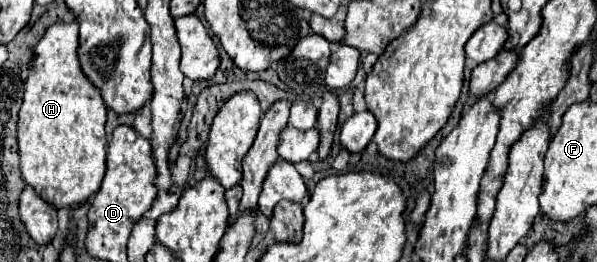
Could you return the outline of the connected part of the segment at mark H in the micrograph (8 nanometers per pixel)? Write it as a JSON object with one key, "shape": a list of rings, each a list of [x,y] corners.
{"shape":[[[77,17],[73,21],[59,21],[51,25],[43,39],[35,49],[35,63],[33,73],[27,77],[25,83],[25,99],[19,111],[17,123],[17,141],[19,141],[19,155],[21,155],[21,173],[27,185],[19,203],[21,221],[25,223],[29,235],[39,243],[45,245],[57,233],[57,209],[61,207],[77,207],[85,203],[101,185],[105,175],[105,159],[107,159],[107,139],[105,139],[105,121],[107,121],[107,107],[101,99],[101,91],[85,79],[77,59],[79,47],[79,31],[77,31]]]}

